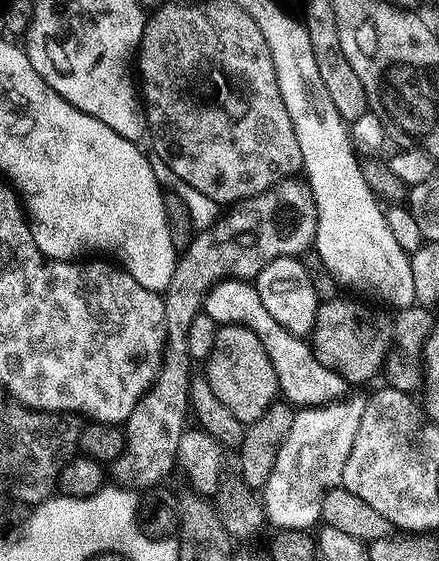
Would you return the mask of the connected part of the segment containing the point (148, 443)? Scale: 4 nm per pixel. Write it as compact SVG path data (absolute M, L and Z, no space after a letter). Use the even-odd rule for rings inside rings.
M289 178L281 184L276 184L270 190L252 196L249 200L242 200L231 209L228 217L223 217L221 226L211 230L199 231L193 235L192 240L177 255L174 274L170 274L170 286L163 290L164 298L164 357L160 360L160 369L154 382L144 391L144 397L137 402L134 410L130 410L126 421L126 435L124 452L110 464L110 472L116 475L115 483L120 486L132 488L151 489L159 485L172 468L177 467L178 442L182 442L182 434L190 420L188 407L188 391L194 375L194 361L188 349L187 334L190 322L194 322L197 312L204 307L204 296L220 280L246 280L251 281L270 262L280 256L299 257L313 247L316 239L316 204L312 200L312 192L307 183L299 179Z

